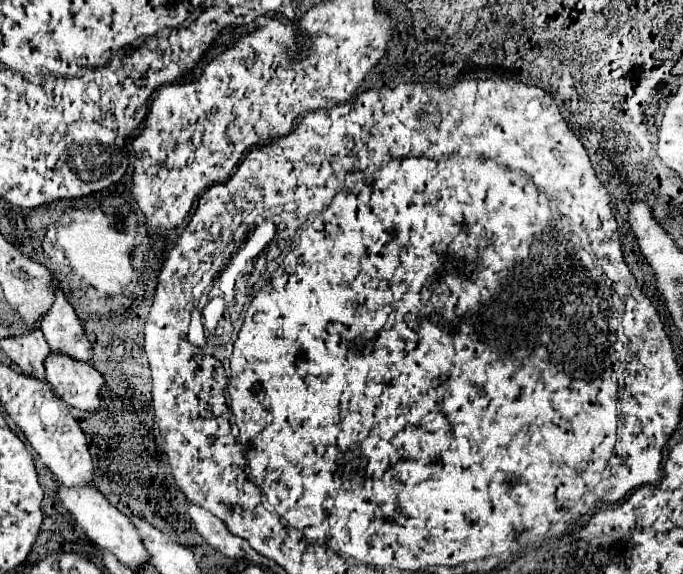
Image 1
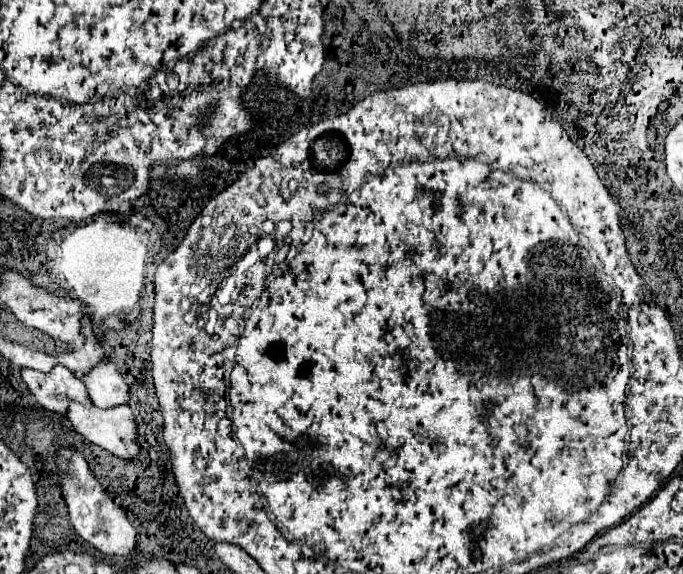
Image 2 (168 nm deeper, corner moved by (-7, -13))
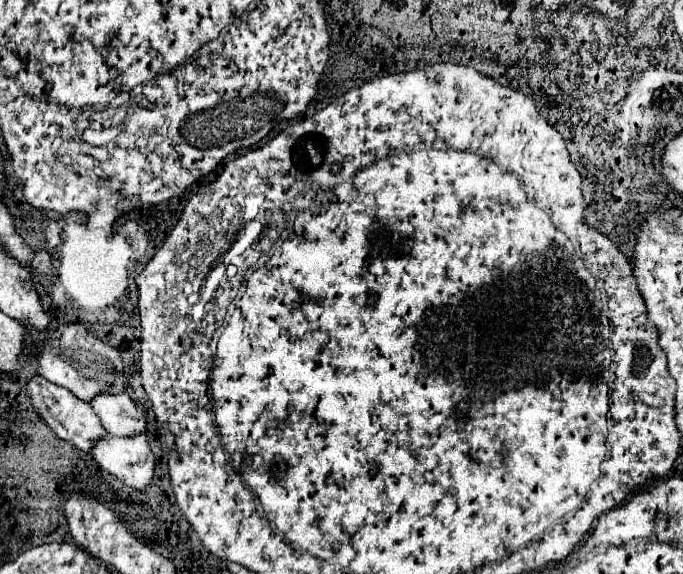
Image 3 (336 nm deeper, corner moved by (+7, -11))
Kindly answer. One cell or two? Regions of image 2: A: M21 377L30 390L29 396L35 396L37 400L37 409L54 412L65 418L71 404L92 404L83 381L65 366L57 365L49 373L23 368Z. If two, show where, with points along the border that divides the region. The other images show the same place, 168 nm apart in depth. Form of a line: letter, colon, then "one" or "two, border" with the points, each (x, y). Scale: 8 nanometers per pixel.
A: one

